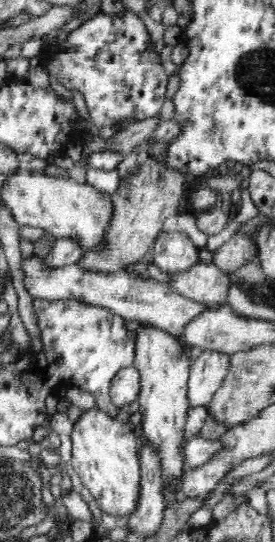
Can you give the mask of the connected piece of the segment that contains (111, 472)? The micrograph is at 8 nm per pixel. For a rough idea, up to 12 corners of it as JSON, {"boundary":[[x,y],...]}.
{"boundary":[[84,410],[72,467],[106,515],[136,513],[139,444],[130,423]]}

